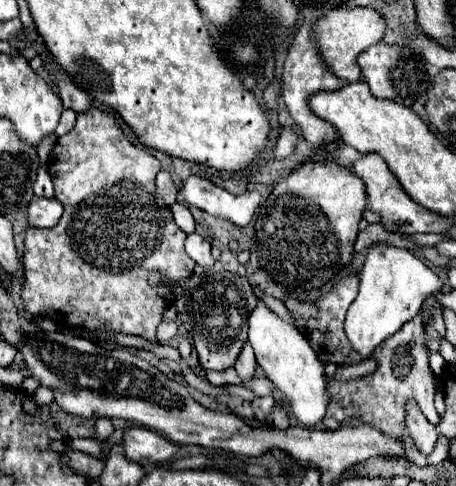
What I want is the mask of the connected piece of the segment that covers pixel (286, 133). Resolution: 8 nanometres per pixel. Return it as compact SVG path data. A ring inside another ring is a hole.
M284 129L276 147L274 147L274 157L276 159L286 159L294 153L294 147L296 147L296 133L290 131L290 129Z

